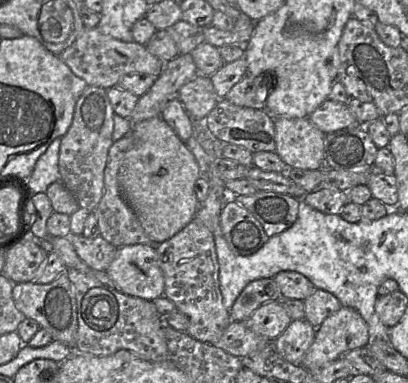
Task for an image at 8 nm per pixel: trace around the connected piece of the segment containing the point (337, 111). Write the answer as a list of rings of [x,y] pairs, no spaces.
[[[330,99],[324,101],[308,119],[325,134],[360,125],[347,104]]]

